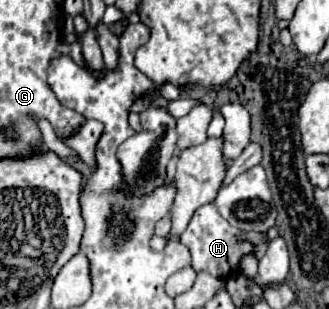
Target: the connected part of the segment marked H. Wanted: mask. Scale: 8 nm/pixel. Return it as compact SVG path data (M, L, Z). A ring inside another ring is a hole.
M212 203L200 207L194 213L194 217L188 223L186 231L182 233L180 241L190 249L194 271L208 271L210 275L220 277L220 279L232 277L238 271L240 259L246 253L254 251L256 257L262 257L266 247L268 247L266 235L258 235L258 233L250 233L250 231L238 231L236 227L226 223L226 219L222 219L222 215L218 215L218 209Z

